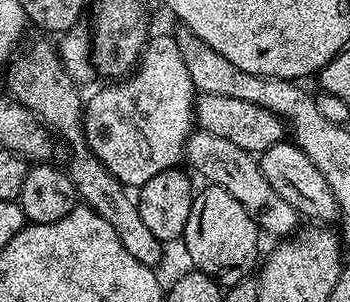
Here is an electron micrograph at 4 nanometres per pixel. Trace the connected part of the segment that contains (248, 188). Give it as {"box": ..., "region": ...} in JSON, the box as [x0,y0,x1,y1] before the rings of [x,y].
{"box":[184,129,299,238],"region":[[[196,129],[190,133],[185,143],[184,161],[195,174],[196,172],[205,182],[219,186],[234,195],[249,213],[254,215],[258,227],[266,234],[273,234],[276,238],[287,238],[291,236],[299,226],[299,213],[296,212],[289,202],[275,193],[271,184],[264,178],[260,163],[256,157],[239,146],[234,146],[227,138],[222,138],[209,131]]]}

